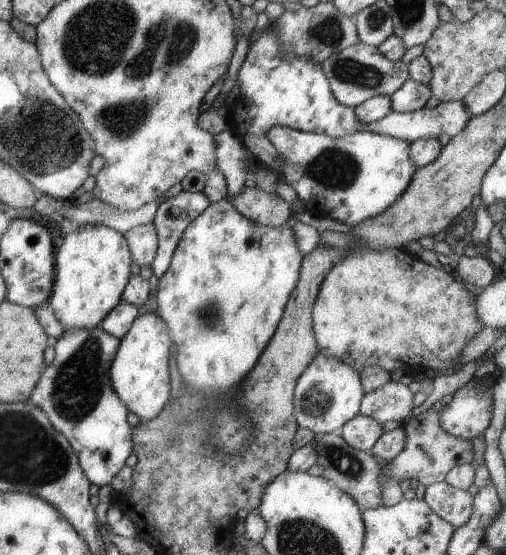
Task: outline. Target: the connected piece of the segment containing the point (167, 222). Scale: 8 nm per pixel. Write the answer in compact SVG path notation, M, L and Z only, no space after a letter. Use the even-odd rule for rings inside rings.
M181 190L158 204L153 220L157 250L151 261L151 273L159 278L169 266L176 244L188 224L206 209L207 197L200 192Z

